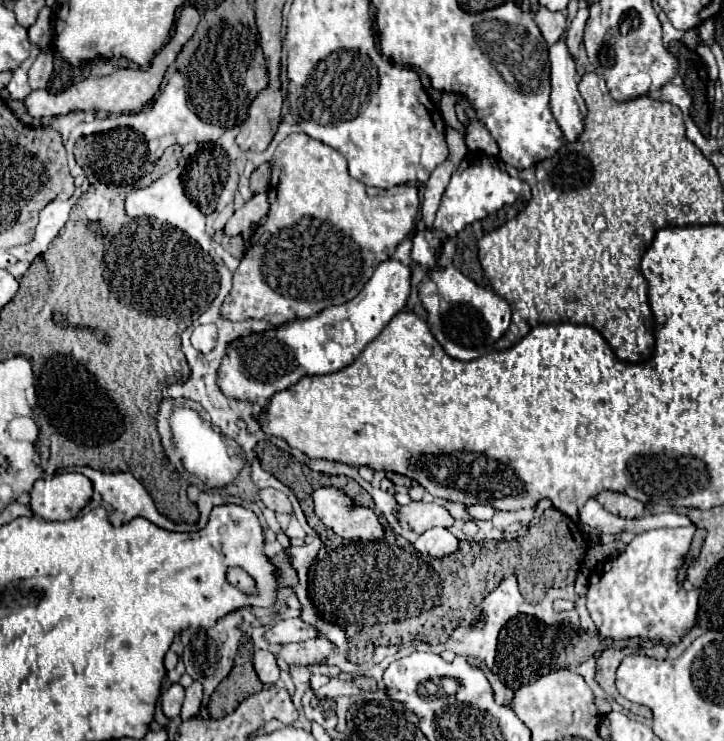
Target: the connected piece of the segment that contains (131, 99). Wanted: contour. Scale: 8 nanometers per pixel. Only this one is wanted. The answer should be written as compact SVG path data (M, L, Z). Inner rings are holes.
M183 6L177 26L175 26L175 34L171 38L169 44L163 46L163 50L159 54L155 54L153 64L143 70L143 68L119 68L117 72L113 72L111 76L101 76L101 78L87 78L79 84L73 84L70 88L63 92L59 92L57 96L45 92L45 90L33 90L23 102L29 110L29 114L33 118L53 118L53 116L61 116L61 114L69 114L73 110L103 110L103 112L141 112L157 94L159 84L163 80L165 70L169 68L169 64L175 62L177 54L181 52L181 48L185 46L185 42L195 34L197 26L199 26L199 12L193 6ZM75 88L75 90L73 90Z

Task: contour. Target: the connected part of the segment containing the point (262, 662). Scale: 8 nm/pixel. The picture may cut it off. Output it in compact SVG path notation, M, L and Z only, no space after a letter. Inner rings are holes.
M257 650L255 658L253 658L253 666L263 684L275 684L279 680L279 666L271 652Z

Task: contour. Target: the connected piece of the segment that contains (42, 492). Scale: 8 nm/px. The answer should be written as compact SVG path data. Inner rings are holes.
M77 472L41 478L31 490L31 510L43 520L69 520L91 500L93 486L89 478Z

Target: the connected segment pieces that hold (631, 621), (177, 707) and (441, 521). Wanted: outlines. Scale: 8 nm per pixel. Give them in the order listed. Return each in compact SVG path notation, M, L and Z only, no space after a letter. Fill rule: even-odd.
M695 526L660 528L637 534L625 554L589 576L587 610L601 636L615 640L639 636L675 644L696 625L699 591L688 592L677 582L677 570L694 534Z
M173 684L169 686L163 694L161 694L161 708L163 714L167 718L175 718L181 714L181 706L185 700L185 688L181 684Z
M411 502L407 506L399 506L397 520L403 528L409 528L417 534L423 534L429 528L441 526L451 528L453 516L439 504L425 504L425 502Z

